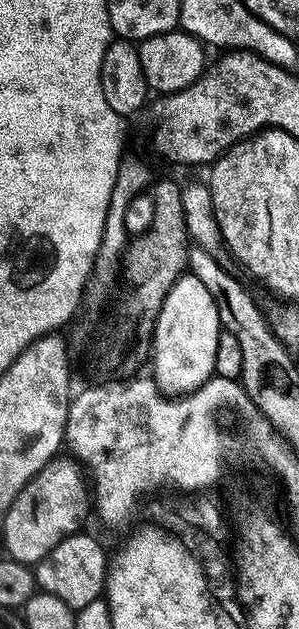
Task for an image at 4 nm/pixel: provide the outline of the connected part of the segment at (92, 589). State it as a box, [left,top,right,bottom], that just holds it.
[33,533,108,612]

